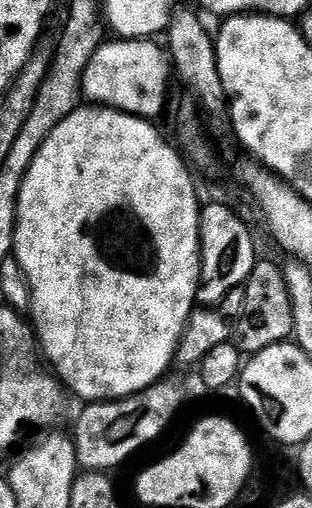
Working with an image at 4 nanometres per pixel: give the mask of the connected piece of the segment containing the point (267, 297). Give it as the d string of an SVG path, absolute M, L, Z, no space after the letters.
M260 257L245 281L243 290L242 309L233 326L231 342L236 344L241 356L251 357L270 345L285 342L292 335L294 313L290 293L293 288L278 264Z

